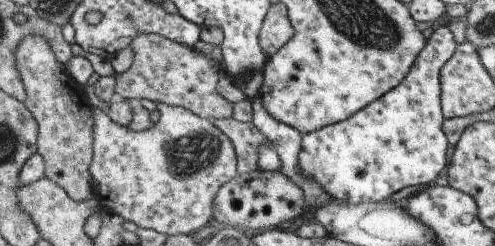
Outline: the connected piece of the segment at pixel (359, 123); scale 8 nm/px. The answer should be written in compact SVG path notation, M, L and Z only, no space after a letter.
M447 25L433 29L431 37L416 61L410 66L403 81L387 91L376 101L369 103L348 119L321 127L321 129L303 134L301 137L300 156L297 157L299 171L323 187L329 193L331 201L355 205L359 203L378 203L388 200L391 195L413 185L432 185L433 181L445 172L449 164L451 147L441 131L442 114L440 107L439 71L453 56L457 43Z

